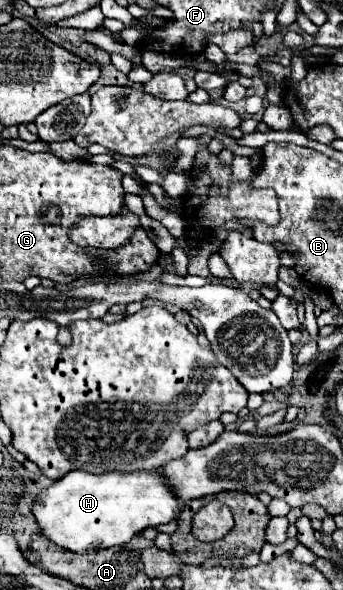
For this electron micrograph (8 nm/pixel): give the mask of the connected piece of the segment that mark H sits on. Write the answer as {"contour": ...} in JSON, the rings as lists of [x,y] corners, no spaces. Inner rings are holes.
{"contour":[[[72,470],[38,492],[32,514],[50,542],[62,550],[80,554],[126,544],[144,528],[156,528],[178,518],[180,508],[180,500],[156,470],[138,474],[108,472],[102,476]]]}

